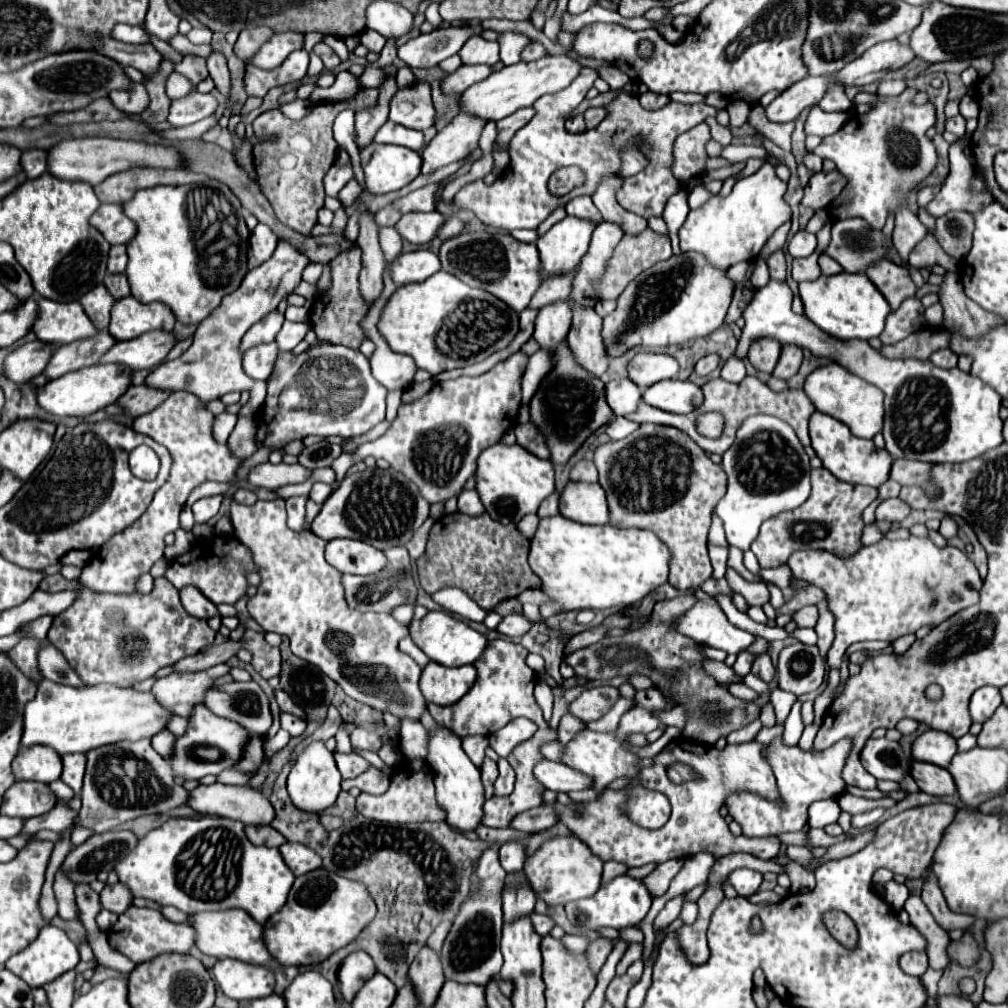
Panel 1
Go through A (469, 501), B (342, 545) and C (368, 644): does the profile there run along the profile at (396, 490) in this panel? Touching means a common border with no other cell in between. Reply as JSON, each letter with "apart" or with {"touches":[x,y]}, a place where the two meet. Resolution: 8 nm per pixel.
{"A":"apart","B":{"touches":[359,539]},"C":{"touches":[318,536]}}

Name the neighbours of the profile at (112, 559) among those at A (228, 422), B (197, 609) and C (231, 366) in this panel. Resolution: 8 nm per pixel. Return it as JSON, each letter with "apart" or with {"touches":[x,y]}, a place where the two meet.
{"A":{"touches":[213,433]},"B":"apart","C":{"touches":[192,393]}}

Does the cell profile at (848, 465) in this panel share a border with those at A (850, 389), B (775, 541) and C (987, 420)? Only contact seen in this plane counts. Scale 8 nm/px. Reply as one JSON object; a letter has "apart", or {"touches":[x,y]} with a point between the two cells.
{"A":{"touches":[843,424]},"B":{"touches":[847,482]},"C":{"touches":[889,453]}}

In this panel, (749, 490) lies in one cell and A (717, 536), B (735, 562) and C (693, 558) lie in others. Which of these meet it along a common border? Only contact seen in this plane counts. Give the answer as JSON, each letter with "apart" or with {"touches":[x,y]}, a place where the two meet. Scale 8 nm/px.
{"A":{"touches":[722,527]},"B":{"touches":[736,546]},"C":{"touches":[726,487]}}

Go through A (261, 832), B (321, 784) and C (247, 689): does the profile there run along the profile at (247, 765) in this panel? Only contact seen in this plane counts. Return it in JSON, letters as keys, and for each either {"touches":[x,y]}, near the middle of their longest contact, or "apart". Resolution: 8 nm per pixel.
{"A":"apart","B":"apart","C":{"touches":[257,735]}}

